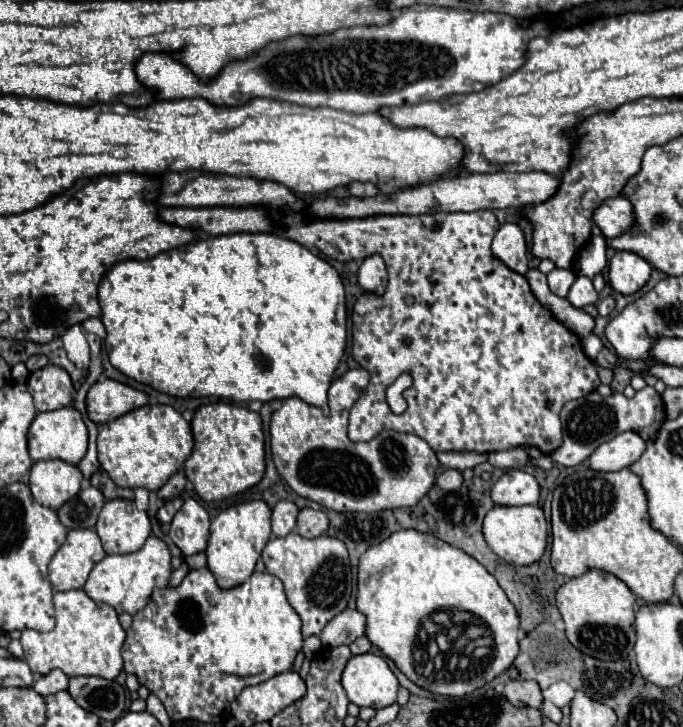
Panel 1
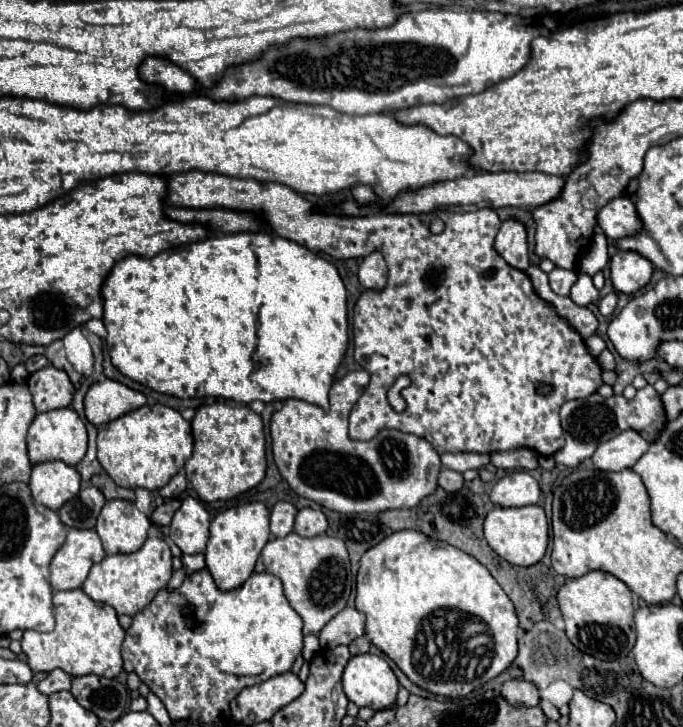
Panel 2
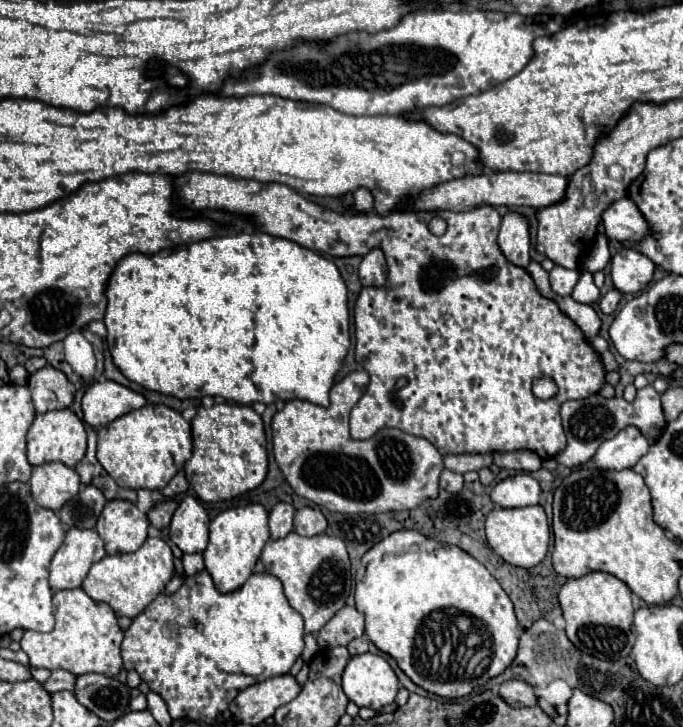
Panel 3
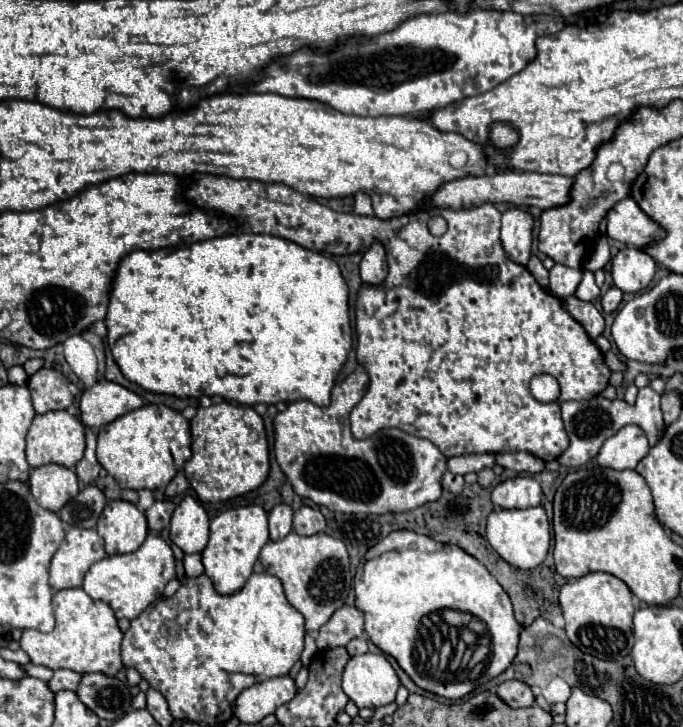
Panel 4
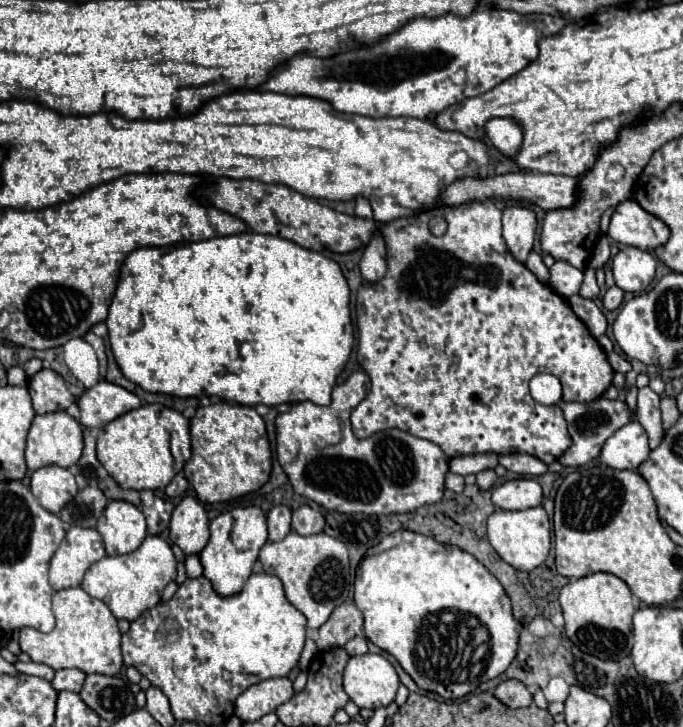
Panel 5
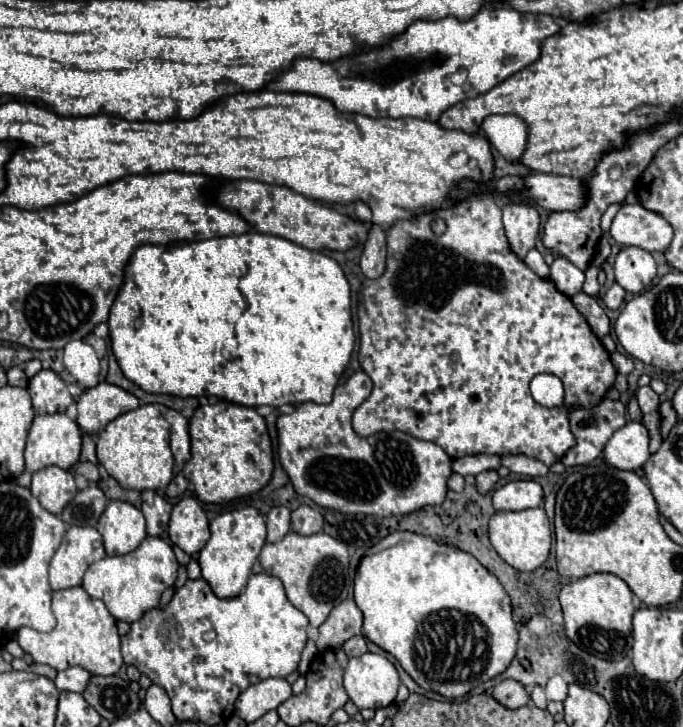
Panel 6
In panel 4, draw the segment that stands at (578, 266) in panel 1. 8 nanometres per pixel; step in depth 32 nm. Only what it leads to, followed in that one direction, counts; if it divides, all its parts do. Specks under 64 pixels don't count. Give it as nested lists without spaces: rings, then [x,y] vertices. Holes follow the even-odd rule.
[[[600,236],[592,254],[588,256],[588,260],[584,262],[584,270],[590,270],[590,272],[596,272],[600,268],[604,268],[608,264],[608,260],[611,259],[610,250],[608,250],[608,238],[606,236]]]

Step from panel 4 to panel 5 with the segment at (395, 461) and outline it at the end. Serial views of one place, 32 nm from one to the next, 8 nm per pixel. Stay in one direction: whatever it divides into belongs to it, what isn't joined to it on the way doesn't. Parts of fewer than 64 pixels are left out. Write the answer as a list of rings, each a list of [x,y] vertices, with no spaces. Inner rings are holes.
[[[358,370],[350,374],[346,382],[338,384],[332,390],[332,402],[328,406],[298,402],[292,404],[288,412],[276,416],[276,458],[286,472],[294,492],[314,500],[326,510],[338,510],[344,514],[400,514],[412,512],[424,504],[440,502],[444,492],[444,476],[448,472],[448,456],[444,456],[444,452],[436,444],[400,430],[378,432],[368,440],[358,440],[352,434],[350,412],[368,394],[368,388],[368,374],[364,370]]]

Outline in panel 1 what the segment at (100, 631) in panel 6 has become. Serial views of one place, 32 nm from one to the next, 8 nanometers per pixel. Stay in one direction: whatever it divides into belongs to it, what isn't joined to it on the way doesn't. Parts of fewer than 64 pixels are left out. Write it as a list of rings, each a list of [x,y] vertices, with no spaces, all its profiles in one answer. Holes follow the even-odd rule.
[[[68,590],[54,594],[56,606],[56,628],[52,632],[24,630],[22,648],[24,660],[36,676],[48,674],[58,668],[66,676],[104,676],[114,680],[122,672],[122,644],[126,632],[118,622],[118,612],[104,604],[92,600],[84,590]]]

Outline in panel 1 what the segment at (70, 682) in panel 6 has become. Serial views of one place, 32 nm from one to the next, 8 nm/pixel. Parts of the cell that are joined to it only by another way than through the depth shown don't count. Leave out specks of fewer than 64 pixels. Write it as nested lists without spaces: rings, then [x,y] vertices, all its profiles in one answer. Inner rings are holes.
[[[52,670],[44,676],[40,676],[34,686],[32,686],[38,694],[42,696],[48,696],[48,694],[56,694],[60,690],[66,690],[68,688],[68,676],[62,672],[62,670]]]

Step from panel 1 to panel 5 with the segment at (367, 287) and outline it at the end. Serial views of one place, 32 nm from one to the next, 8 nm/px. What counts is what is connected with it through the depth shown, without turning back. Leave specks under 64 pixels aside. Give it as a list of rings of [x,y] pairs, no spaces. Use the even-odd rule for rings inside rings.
[[[374,236],[360,260],[360,272],[366,282],[378,282],[386,274],[386,246],[380,236]]]

